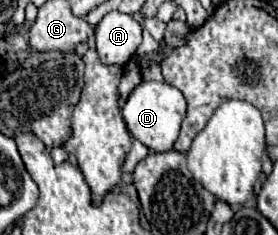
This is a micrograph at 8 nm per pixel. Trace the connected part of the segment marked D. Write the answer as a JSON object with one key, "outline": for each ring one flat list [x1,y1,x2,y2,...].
{"outline":[[142,81,126,99,126,103,120,109,122,119,126,123,128,133,138,139,142,145,146,145,152,151,170,151,178,131,180,123,186,113,186,99,184,95,168,85,168,83,158,83,158,81]]}

